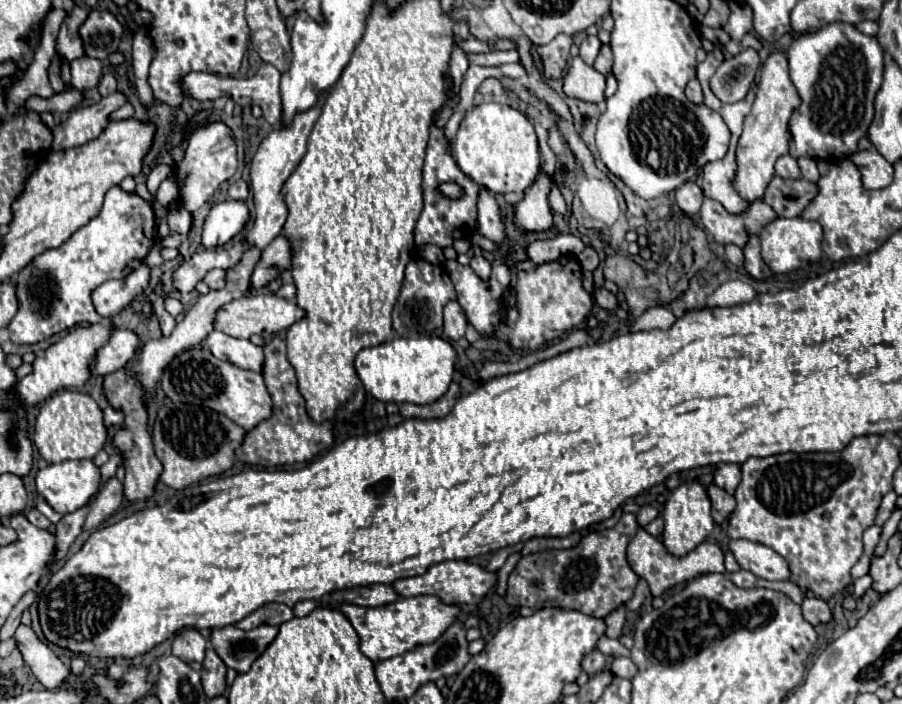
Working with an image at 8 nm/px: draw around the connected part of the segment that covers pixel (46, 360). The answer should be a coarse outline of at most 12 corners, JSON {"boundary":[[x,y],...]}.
{"boundary":[[111,326],[71,330],[33,362],[15,394],[35,406],[91,378]]}

